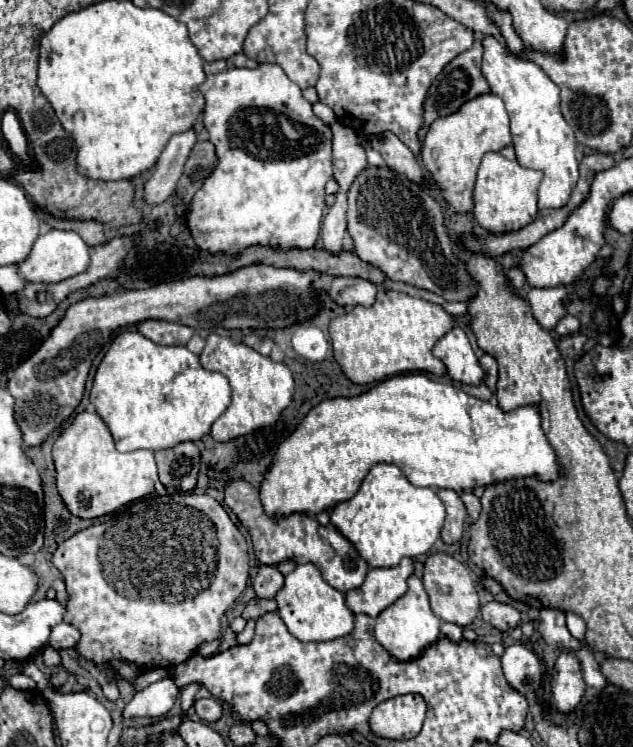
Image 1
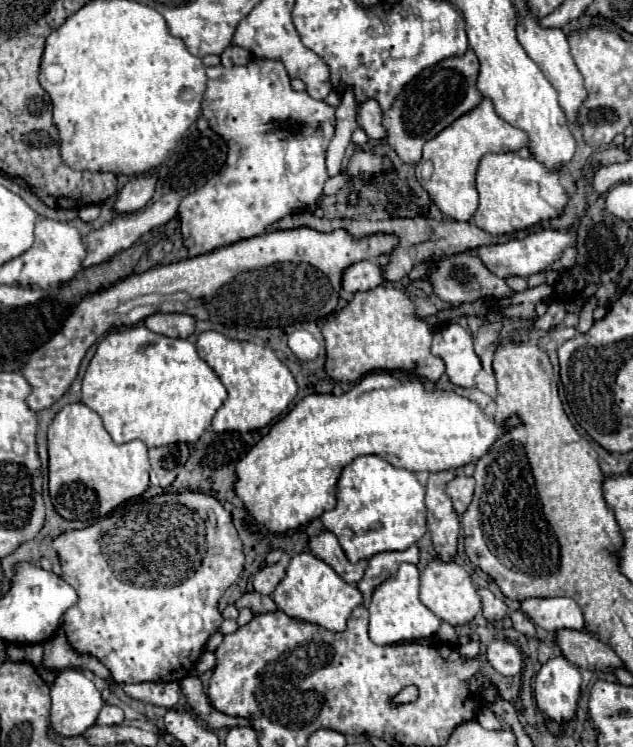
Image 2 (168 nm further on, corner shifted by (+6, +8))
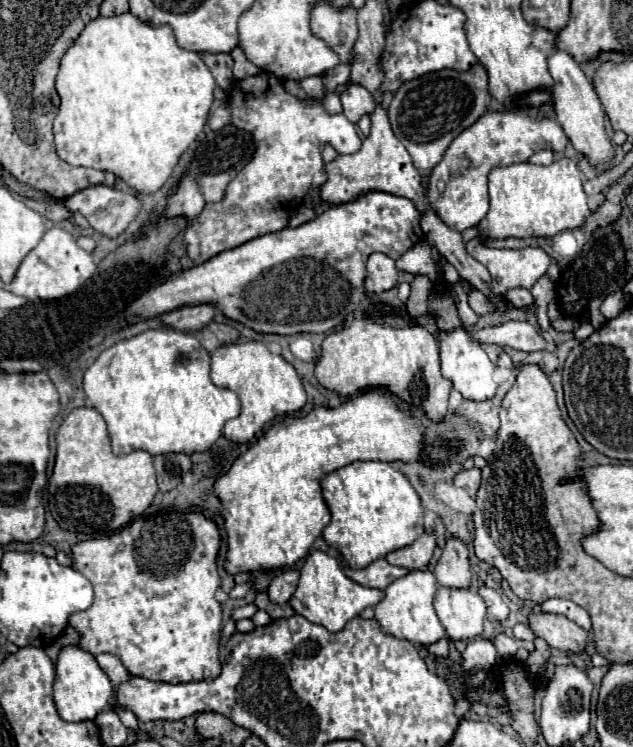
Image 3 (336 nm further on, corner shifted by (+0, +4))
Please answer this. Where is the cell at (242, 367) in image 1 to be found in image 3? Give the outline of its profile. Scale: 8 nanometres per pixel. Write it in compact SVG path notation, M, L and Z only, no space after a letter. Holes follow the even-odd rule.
M262 342L226 344L212 354L212 382L236 392L242 410L240 416L224 424L224 436L234 442L250 442L268 422L278 416L298 412L306 404L306 392L300 376L282 356L272 354Z

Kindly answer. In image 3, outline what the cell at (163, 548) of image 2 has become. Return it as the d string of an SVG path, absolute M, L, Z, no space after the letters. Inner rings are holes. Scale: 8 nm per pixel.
M158 512L140 516L112 536L74 544L74 570L94 586L92 606L84 612L74 612L68 620L80 634L80 646L90 654L108 652L118 656L132 676L146 680L180 684L216 678L220 674L218 642L222 634L222 606L214 596L220 590L216 566L220 544L218 526L202 512Z

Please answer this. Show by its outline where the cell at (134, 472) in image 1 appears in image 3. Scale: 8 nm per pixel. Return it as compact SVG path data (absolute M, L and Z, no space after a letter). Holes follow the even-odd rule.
M84 406L84 408L72 410L64 418L56 434L56 464L54 464L54 474L48 482L50 512L64 530L96 534L100 528L100 536L110 536L112 532L120 530L130 520L140 516L152 504L156 492L158 492L158 486L156 486L152 456L144 450L134 450L128 456L116 456L110 448L110 436L100 412Z

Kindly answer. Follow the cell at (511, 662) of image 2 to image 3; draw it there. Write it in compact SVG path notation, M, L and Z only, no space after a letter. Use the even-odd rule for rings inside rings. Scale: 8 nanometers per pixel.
M476 638L476 640L468 642L468 648L462 654L462 668L470 670L470 672L476 672L476 670L490 672L500 662L502 662L502 658L496 652L496 648L492 646L492 642L484 640L484 638Z

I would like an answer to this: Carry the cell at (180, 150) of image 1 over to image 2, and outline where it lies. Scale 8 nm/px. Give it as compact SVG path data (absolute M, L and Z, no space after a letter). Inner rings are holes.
M142 174L142 176L130 178L124 184L124 188L118 192L112 208L116 212L120 212L120 214L136 212L138 208L144 208L146 202L154 194L154 186L156 186L156 178L150 176L150 174Z

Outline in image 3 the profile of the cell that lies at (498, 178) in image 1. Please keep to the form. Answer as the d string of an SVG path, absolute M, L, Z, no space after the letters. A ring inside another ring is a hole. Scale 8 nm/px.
M562 158L550 166L534 166L530 162L518 162L510 166L498 166L488 174L490 210L486 218L466 230L464 240L472 238L530 238L530 236L554 236L566 228L578 228L590 214L586 194L582 190L580 170L574 160Z

